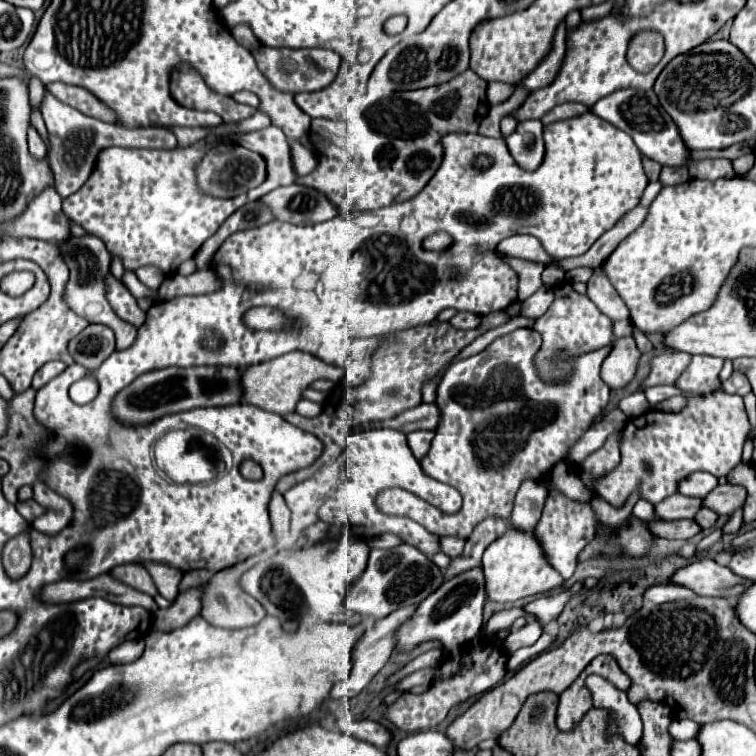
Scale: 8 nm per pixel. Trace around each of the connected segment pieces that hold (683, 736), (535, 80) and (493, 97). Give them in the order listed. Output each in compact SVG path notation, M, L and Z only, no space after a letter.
M675 720L671 724L671 736L675 736L675 740L689 740L689 738L697 738L701 726L691 722L691 720Z
M563 22L555 32L551 54L523 80L523 86L532 91L551 84L560 70L563 58L565 58L565 50L567 50L567 46L565 46L565 22Z
M490 82L486 97L490 106L505 102L514 92L516 86L501 82Z

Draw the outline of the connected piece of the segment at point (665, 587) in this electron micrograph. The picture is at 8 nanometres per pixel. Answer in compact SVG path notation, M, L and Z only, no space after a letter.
M669 582L669 584L657 584L657 586L651 586L647 592L645 592L645 600L651 600L655 604L667 604L667 602L675 602L675 600L687 600L687 598L695 598L697 594L693 594L693 590L681 586L681 584L675 584L675 582Z

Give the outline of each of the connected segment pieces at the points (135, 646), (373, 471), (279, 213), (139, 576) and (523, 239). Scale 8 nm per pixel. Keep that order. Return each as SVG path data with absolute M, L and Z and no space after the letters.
M131 640L131 642L123 642L119 644L117 648L113 648L107 658L111 664L127 664L127 662L133 662L137 660L141 654L143 654L143 648L145 648L145 642L143 640Z
M373 428L359 432L359 434L351 434L351 436L347 436L345 454L347 454L347 468L343 470L343 474L339 478L339 488L337 488L335 496L331 496L331 500L325 502L317 510L319 520L323 520L327 524L353 526L365 538L373 538L379 534L395 534L403 542L417 546L425 556L429 556L429 558L435 556L439 552L439 536L425 532L423 526L419 526L417 522L413 522L409 518L381 514L375 508L375 496L381 488L399 486L399 488L405 488L405 490L421 496L423 500L427 500L429 504L437 506L443 512L457 512L457 508L461 508L461 494L453 486L441 484L441 482L423 474L417 458L413 456L413 452L407 444L405 434L399 430Z
M301 184L277 188L269 192L263 200L265 204L269 204L269 208L273 208L277 220L297 226L325 222L339 214L339 208L331 204L331 200L325 200L323 192Z
M129 564L129 566L117 566L111 570L115 578L121 578L129 586L145 592L145 594L157 594L157 588L153 584L153 578L141 564Z
M509 236L505 240L499 242L501 252L509 254L509 256L521 256L527 260L539 260L541 264L551 264L557 262L555 258L551 258L543 246L539 244L539 240L535 236Z

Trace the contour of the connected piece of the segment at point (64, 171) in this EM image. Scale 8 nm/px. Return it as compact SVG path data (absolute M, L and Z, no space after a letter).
M45 92L41 102L41 114L45 120L45 126L49 130L49 142L51 142L51 154L49 162L57 180L57 192L61 192L63 198L75 194L91 176L97 154L107 146L123 146L123 138L127 136L127 130L119 124L105 124L101 120L95 120L91 116L85 116L83 112L71 108L69 104L57 100L51 92Z

